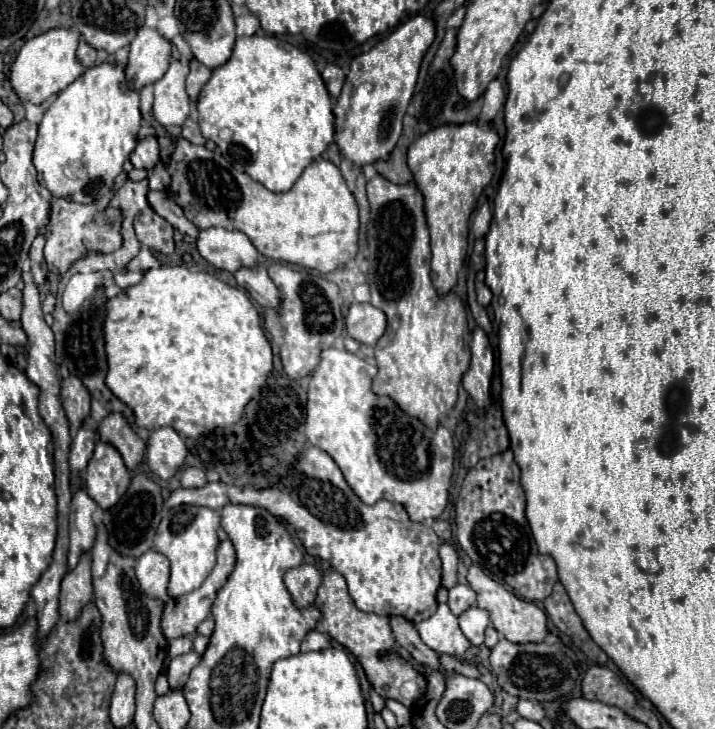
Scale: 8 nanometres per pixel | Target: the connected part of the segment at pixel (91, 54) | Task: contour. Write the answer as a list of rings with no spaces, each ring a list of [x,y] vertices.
[[[80,40],[78,50],[76,50],[76,58],[84,68],[88,68],[88,66],[92,66],[96,62],[96,50],[92,46],[88,46],[84,40]]]

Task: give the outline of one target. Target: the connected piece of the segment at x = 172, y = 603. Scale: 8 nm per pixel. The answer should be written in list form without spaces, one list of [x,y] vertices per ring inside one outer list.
[[[226,538],[226,540],[220,540],[220,544],[218,544],[218,548],[216,548],[216,556],[218,556],[218,560],[216,560],[216,566],[214,566],[212,574],[204,580],[204,584],[202,584],[198,590],[194,590],[194,592],[190,592],[190,594],[184,594],[184,596],[178,596],[178,598],[172,598],[172,600],[166,602],[164,614],[162,614],[162,632],[164,632],[164,636],[166,636],[168,640],[178,638],[178,636],[196,634],[198,624],[200,624],[206,616],[210,616],[210,606],[212,606],[212,602],[214,602],[214,598],[216,598],[216,592],[226,584],[230,572],[234,570],[234,564],[236,564],[234,546],[232,546],[232,542],[230,542],[228,538]]]

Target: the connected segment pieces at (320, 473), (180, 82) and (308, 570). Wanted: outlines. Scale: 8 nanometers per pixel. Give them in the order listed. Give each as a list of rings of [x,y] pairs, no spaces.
[[[308,448],[308,452],[300,456],[300,460],[292,466],[292,470],[280,480],[276,488],[254,490],[250,486],[240,488],[224,482],[208,482],[202,488],[174,490],[164,502],[164,506],[174,508],[180,504],[194,504],[194,506],[208,506],[208,508],[220,510],[226,502],[260,506],[272,512],[276,518],[286,520],[298,532],[298,538],[302,540],[308,554],[328,560],[332,568],[346,578],[350,596],[360,610],[374,612],[380,616],[394,616],[394,614],[404,616],[414,624],[422,622],[424,618],[430,618],[436,612],[436,606],[438,606],[436,592],[440,588],[440,574],[442,574],[442,562],[438,554],[440,538],[436,536],[436,532],[422,522],[412,522],[402,504],[388,502],[388,500],[378,500],[372,506],[364,504],[352,492],[336,462],[320,448]]]
[[[172,60],[168,72],[154,82],[154,118],[162,126],[176,124],[180,126],[190,112],[190,98],[184,88],[184,80],[188,76],[188,64],[180,60]]]
[[[300,564],[284,574],[284,584],[292,594],[292,598],[296,600],[298,608],[306,608],[314,604],[320,582],[322,582],[322,574],[312,564]]]

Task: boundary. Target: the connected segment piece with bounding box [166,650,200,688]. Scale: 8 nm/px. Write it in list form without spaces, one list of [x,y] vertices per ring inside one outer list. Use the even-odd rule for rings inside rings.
[[[194,650],[188,652],[188,654],[182,654],[182,656],[176,656],[172,658],[172,662],[168,664],[168,682],[170,682],[170,688],[182,688],[188,680],[188,674],[190,670],[200,662],[200,654],[196,654]]]

